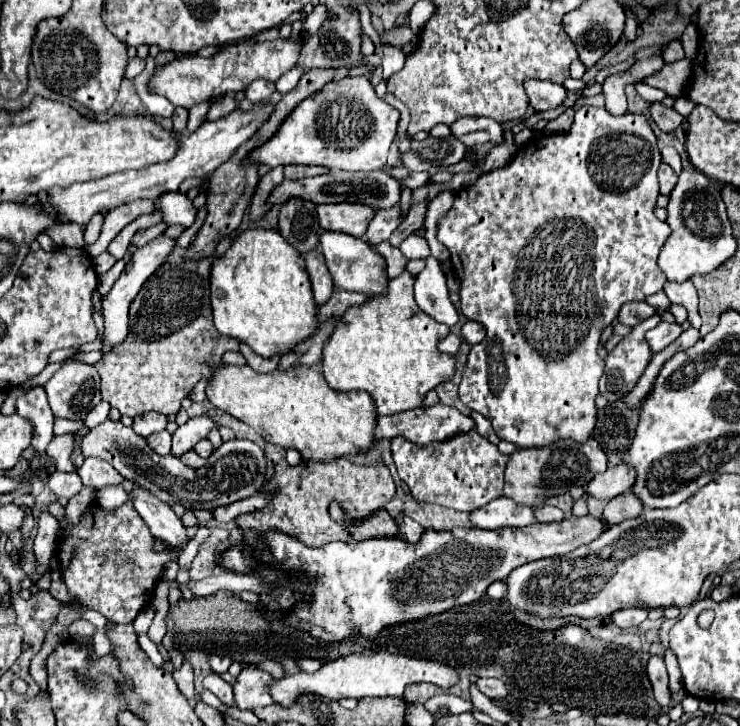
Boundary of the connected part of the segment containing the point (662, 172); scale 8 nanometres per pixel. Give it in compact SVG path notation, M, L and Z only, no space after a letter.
M661 163L661 167L659 167L659 185L661 185L663 195L669 195L673 191L673 185L677 185L677 175L665 163Z

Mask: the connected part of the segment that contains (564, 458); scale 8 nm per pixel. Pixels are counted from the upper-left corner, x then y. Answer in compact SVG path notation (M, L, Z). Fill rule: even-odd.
M595 439L585 443L575 441L557 441L545 449L517 449L505 469L505 497L513 499L515 503L539 507L551 495L557 495L557 489L569 487L585 487L595 473L607 469L607 457L601 451Z

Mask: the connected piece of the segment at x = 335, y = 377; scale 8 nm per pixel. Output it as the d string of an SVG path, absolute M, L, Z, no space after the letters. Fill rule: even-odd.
M403 271L397 279L389 281L385 293L371 297L361 305L349 307L337 319L335 331L331 333L331 337L323 347L321 369L327 385L337 391L353 391L353 389L367 391L373 397L375 409L380 416L421 407L425 393L437 387L439 383L451 379L455 371L455 357L437 351L437 343L449 335L449 327L437 323L433 317L429 317L425 311L419 309L413 297L413 281L415 277Z

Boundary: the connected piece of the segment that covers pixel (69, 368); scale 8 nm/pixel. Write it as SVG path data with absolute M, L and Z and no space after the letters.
M67 361L47 383L45 391L55 417L81 421L99 401L99 375L93 365Z

